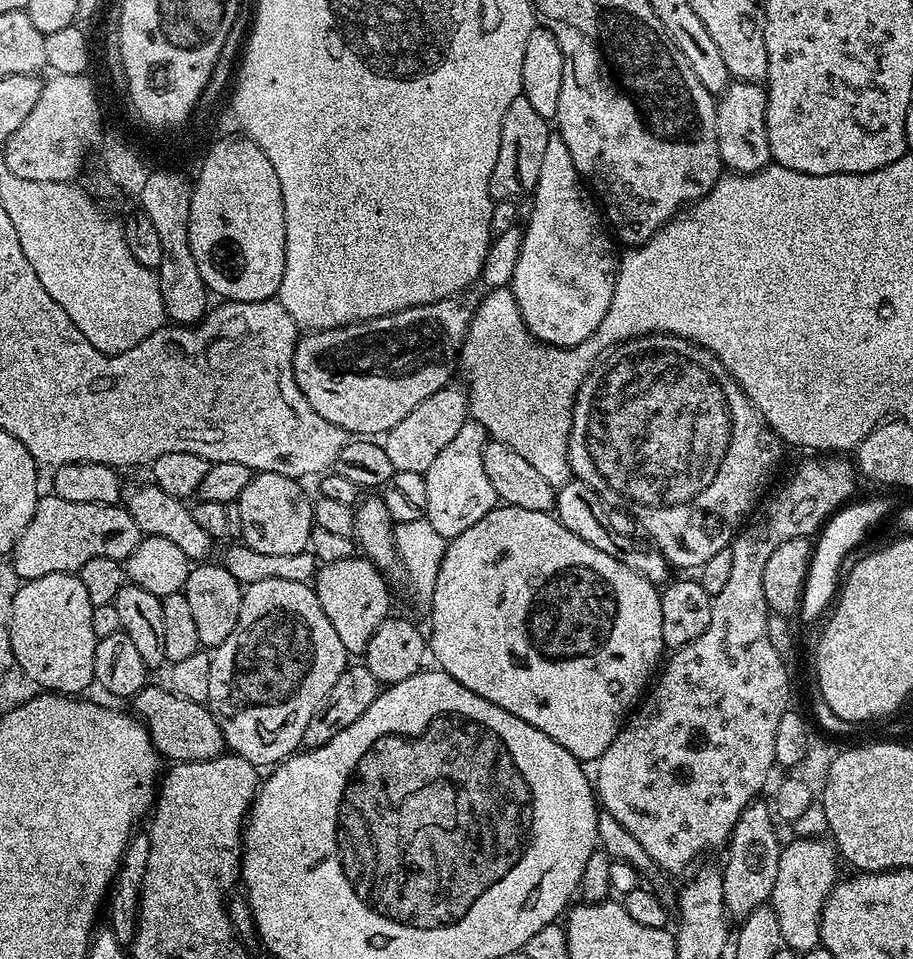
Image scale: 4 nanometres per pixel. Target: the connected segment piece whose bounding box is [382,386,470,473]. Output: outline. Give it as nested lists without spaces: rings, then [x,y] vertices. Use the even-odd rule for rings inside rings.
[[[445,386],[430,394],[430,398],[418,402],[418,406],[414,406],[414,410],[410,410],[410,414],[406,414],[402,422],[398,422],[398,426],[383,433],[382,443],[393,472],[427,472],[434,458],[438,458],[438,454],[446,450],[448,443],[457,436],[458,430],[462,430],[462,426],[468,423],[468,392],[463,387],[452,387]]]

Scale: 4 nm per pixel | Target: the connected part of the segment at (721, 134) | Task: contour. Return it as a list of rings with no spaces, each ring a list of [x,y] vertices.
[[[733,79],[716,100],[716,121],[718,130],[718,154],[720,163],[729,173],[747,174],[761,172],[772,160],[770,142],[766,138],[766,102],[768,93],[759,84],[746,84]]]

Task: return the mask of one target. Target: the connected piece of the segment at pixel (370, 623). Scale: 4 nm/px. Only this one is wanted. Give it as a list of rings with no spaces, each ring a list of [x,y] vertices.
[[[360,554],[317,567],[314,577],[316,597],[322,602],[322,610],[326,618],[330,618],[330,626],[334,626],[349,657],[363,657],[374,630],[390,614],[388,584],[384,580],[387,580],[385,573]]]

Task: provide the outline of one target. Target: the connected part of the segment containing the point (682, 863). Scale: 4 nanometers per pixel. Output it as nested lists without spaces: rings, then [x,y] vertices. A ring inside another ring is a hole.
[[[812,454],[809,456],[812,457],[802,461],[797,466],[796,473],[772,497],[769,495],[752,513],[747,523],[733,536],[730,547],[734,554],[734,566],[725,588],[717,596],[712,597],[710,626],[702,634],[698,634],[698,638],[694,638],[694,642],[675,649],[667,657],[662,671],[655,677],[654,683],[647,695],[643,697],[642,703],[629,715],[624,727],[614,738],[614,742],[610,742],[610,746],[606,746],[606,750],[601,754],[599,760],[595,761],[594,768],[596,768],[597,776],[594,776],[594,792],[603,811],[612,814],[638,840],[639,845],[646,850],[661,873],[680,872],[683,868],[690,867],[703,852],[708,852],[711,848],[723,849],[732,835],[742,810],[759,797],[756,795],[763,790],[764,783],[767,782],[768,775],[771,774],[772,768],[774,769],[776,764],[774,734],[778,734],[778,722],[782,722],[782,714],[790,711],[788,699],[792,696],[792,680],[788,677],[787,666],[784,665],[787,664],[785,657],[780,656],[778,650],[774,650],[774,642],[770,642],[768,633],[770,609],[766,602],[766,594],[762,594],[762,570],[766,566],[767,560],[770,559],[770,554],[774,554],[774,550],[778,550],[778,546],[782,546],[782,542],[790,542],[790,538],[795,536],[819,533],[824,524],[841,509],[842,505],[856,496],[854,494],[856,480],[858,481],[858,469],[851,459],[840,454]]]

